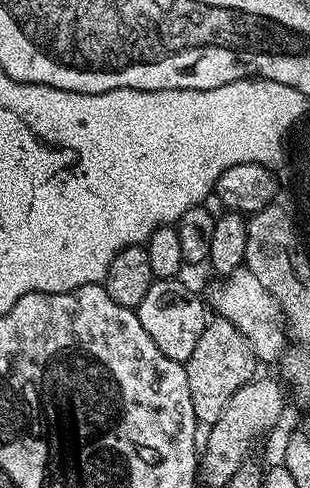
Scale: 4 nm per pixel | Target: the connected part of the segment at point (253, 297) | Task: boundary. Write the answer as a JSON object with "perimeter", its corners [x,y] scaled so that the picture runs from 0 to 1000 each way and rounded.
{"perimeter":[[[797,549],[758,553],[748,561],[713,568],[706,576],[710,580],[674,602],[665,602],[681,633],[687,627],[706,650],[755,664],[765,680],[787,689],[813,709],[816,730],[829,744],[900,744],[923,723],[935,691],[897,615],[871,607],[858,590],[845,590],[845,580],[819,568],[819,557],[806,557]]]}

